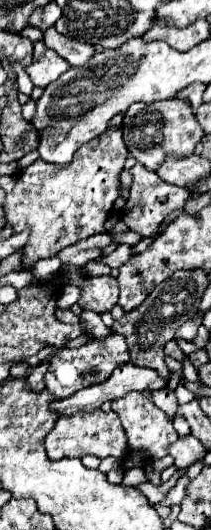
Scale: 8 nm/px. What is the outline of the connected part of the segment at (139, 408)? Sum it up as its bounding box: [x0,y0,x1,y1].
[113,393,177,467]

